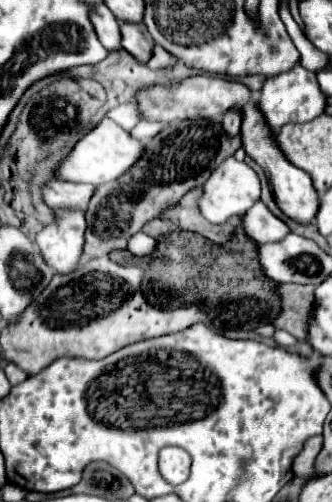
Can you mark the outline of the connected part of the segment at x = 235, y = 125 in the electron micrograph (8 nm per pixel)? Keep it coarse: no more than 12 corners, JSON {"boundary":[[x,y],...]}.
{"boundary":[[227,110],[223,128],[229,136],[241,130],[241,110]]}

